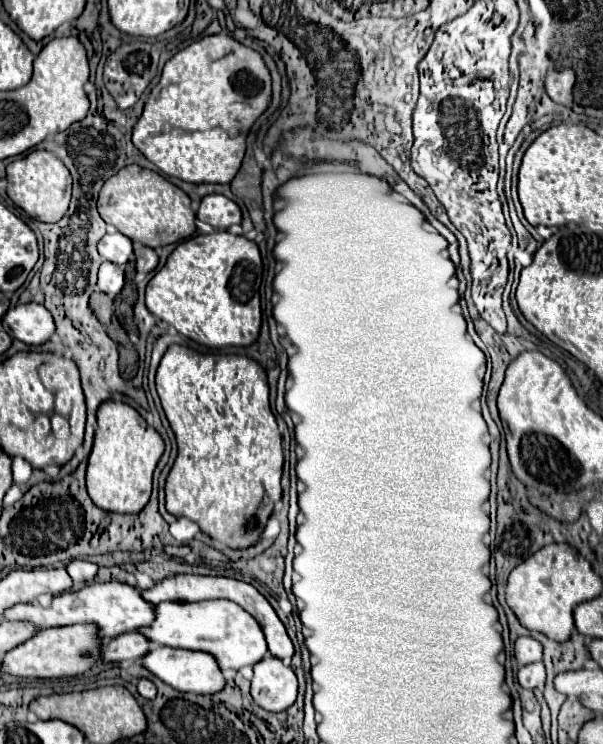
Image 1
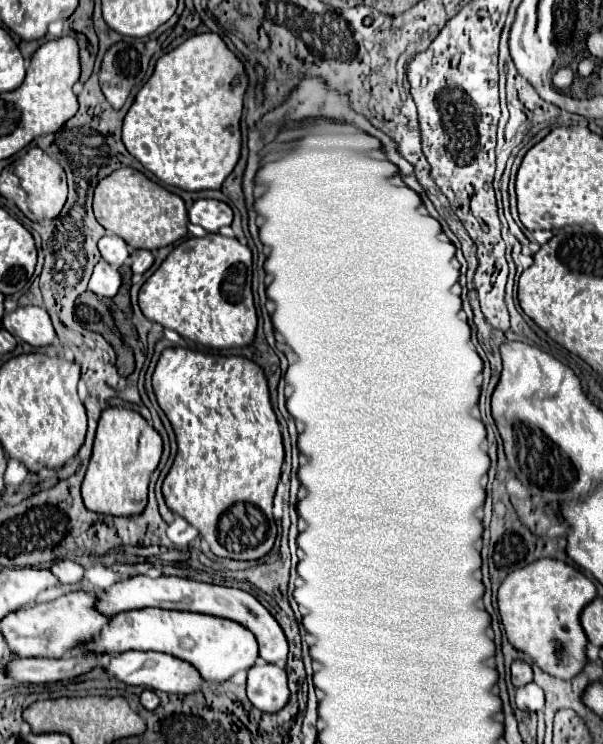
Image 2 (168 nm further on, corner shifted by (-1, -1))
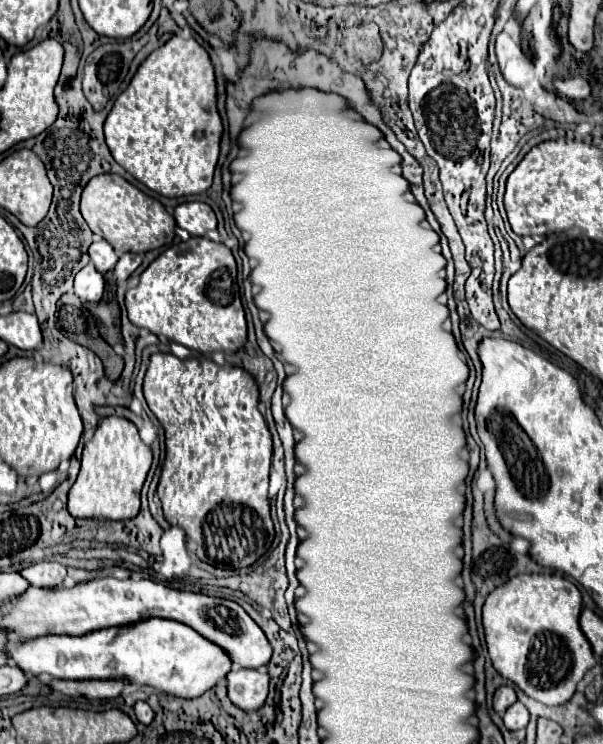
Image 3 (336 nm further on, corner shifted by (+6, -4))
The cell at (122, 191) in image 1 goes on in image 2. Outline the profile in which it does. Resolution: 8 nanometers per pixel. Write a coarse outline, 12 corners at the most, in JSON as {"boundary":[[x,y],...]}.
{"boundary":[[131,167],[97,183],[93,213],[129,247],[187,237],[183,199]]}

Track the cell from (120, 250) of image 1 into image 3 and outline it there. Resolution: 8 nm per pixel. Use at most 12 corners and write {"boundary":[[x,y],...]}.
{"boundary":[[104,238],[92,242],[88,254],[96,270],[106,274],[118,254]]}

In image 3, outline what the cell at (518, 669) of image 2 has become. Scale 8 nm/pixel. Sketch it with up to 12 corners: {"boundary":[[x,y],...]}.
{"boundary":[[500,686],[494,694],[494,710],[504,714],[516,702],[514,686]]}

